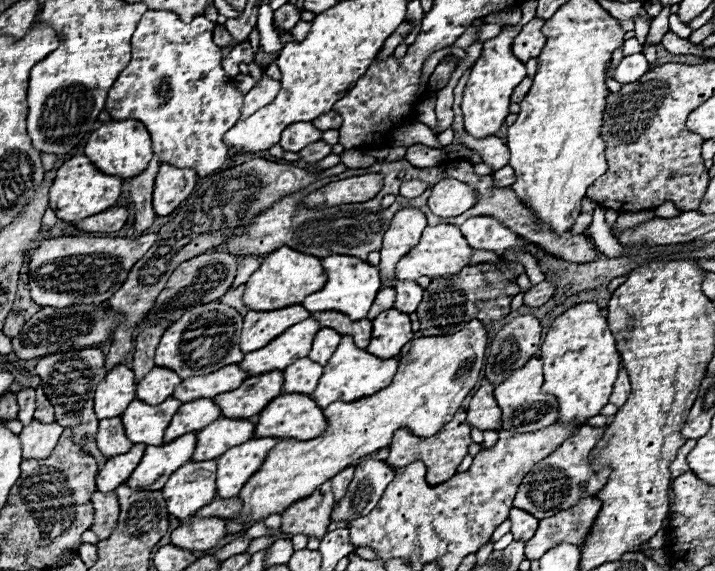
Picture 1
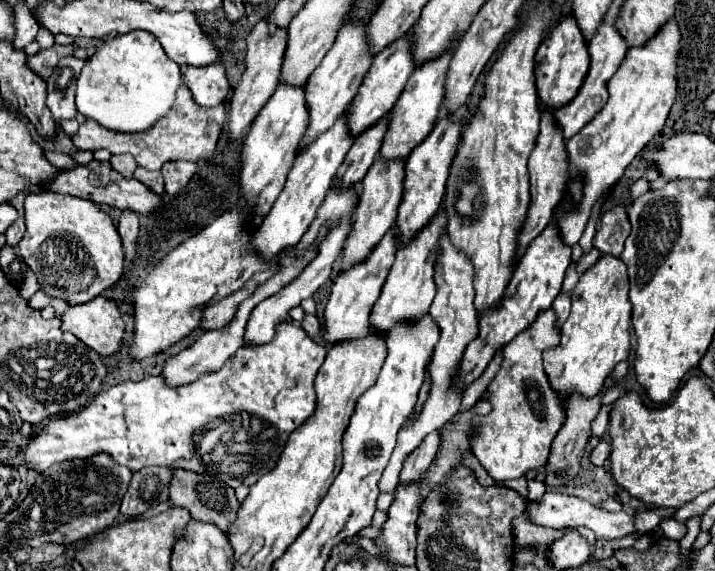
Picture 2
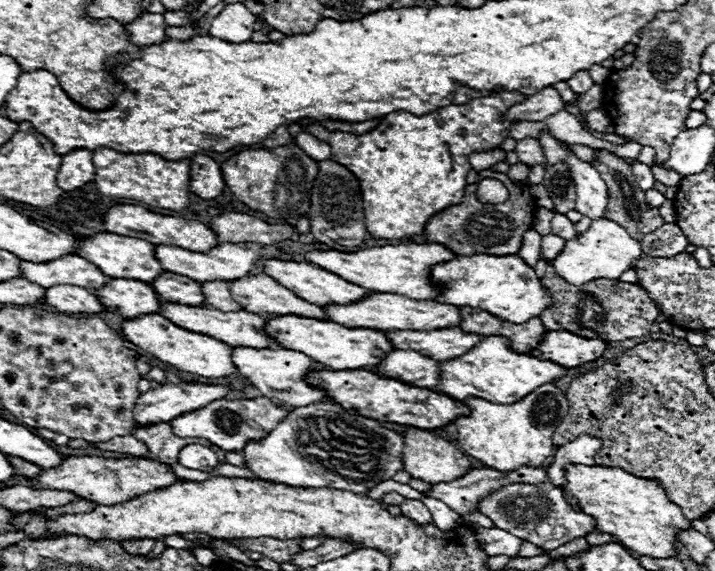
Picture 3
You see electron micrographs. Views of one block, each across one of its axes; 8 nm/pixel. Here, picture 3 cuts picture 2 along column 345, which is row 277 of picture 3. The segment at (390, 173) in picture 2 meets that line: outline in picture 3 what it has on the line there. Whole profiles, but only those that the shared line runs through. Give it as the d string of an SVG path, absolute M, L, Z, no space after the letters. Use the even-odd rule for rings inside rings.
M258 274L258 276L246 276L240 278L236 282L230 282L230 290L236 298L236 302L240 302L240 306L248 312L254 314L296 314L302 318L322 318L322 320L330 320L324 314L324 308L304 302L302 298L298 298L296 294L292 294L290 290L286 290L284 286L276 284L272 278L268 278L266 274Z

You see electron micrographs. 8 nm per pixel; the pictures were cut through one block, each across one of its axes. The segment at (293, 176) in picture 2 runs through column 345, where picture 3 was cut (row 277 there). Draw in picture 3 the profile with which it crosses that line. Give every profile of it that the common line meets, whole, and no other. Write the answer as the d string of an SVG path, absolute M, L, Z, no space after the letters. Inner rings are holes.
M108 232L92 234L82 242L80 256L96 264L106 276L112 276L112 278L128 278L128 280L140 280L150 284L152 280L156 280L156 276L164 272L164 268L154 256L154 246L150 242L140 242L140 238L120 238Z

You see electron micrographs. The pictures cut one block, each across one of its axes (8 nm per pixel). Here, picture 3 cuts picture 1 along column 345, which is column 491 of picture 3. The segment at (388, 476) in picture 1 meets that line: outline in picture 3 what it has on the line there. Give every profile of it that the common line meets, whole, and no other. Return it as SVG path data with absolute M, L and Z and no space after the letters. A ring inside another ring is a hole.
M550 482L544 484L508 484L500 488L496 494L488 496L480 502L480 512L488 516L496 528L508 530L516 534L520 540L532 542L544 550L556 550L572 542L574 538L586 538L596 530L596 520L582 510L574 510L566 498L562 488L554 488Z

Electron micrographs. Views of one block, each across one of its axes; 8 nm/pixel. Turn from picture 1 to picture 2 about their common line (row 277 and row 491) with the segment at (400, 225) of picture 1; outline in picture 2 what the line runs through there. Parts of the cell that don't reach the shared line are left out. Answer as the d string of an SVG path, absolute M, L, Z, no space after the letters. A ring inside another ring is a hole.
M444 232L444 240L440 240L440 244L444 244L444 256L440 256L438 264L436 264L438 292L430 306L430 314L438 322L442 334L440 334L440 342L436 344L432 364L428 368L428 374L430 374L428 398L422 404L422 410L418 410L418 412L414 410L408 416L408 420L404 422L404 426L400 428L398 444L380 478L380 484L378 484L380 492L388 492L388 494L392 494L396 490L400 472L404 468L404 460L420 446L424 436L428 432L440 430L460 410L460 402L464 396L464 386L456 384L460 378L460 364L464 358L464 348L478 336L478 316L476 316L476 308L474 308L474 288L472 288L472 264L468 264L468 258L462 252L456 252L456 248L452 248L446 232Z

